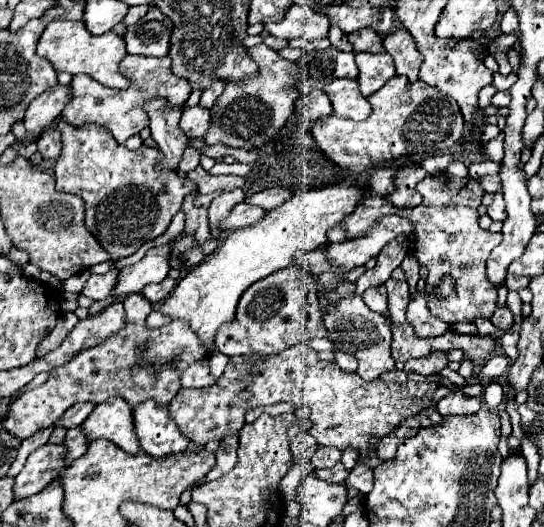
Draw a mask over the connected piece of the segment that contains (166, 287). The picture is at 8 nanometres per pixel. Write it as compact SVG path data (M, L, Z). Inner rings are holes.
M163 279L161 283L157 283L157 285L147 285L145 289L143 289L143 295L151 301L151 303L161 303L161 301L165 301L167 297L169 297L169 293L173 291L173 287L175 287L175 281L173 279Z

